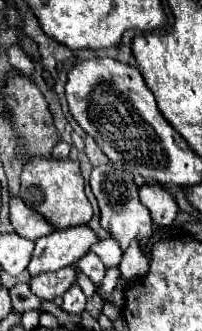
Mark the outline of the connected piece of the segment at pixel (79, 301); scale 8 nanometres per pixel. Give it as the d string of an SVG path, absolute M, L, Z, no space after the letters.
M73 284L73 286L63 294L63 306L61 306L61 310L71 312L71 314L81 314L81 312L85 310L85 302L87 302L87 298L85 298L85 294L81 292L79 284Z

